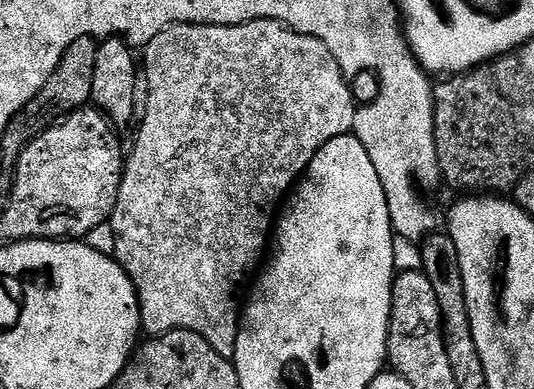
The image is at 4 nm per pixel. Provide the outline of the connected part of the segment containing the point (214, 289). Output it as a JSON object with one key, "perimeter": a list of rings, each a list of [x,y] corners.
{"perimeter":[[[247,21],[244,25],[172,25],[166,31],[154,35],[154,39],[143,46],[142,73],[148,78],[148,99],[142,109],[144,122],[141,123],[140,130],[136,133],[136,142],[132,149],[130,145],[130,152],[126,157],[124,178],[110,218],[116,236],[114,256],[136,288],[140,300],[140,323],[145,334],[159,335],[168,333],[171,329],[189,329],[201,333],[212,344],[214,351],[218,351],[218,355],[232,359],[236,355],[242,294],[261,264],[260,256],[269,248],[278,210],[297,182],[307,174],[310,163],[314,155],[318,155],[320,148],[330,143],[330,139],[351,134],[358,106],[352,97],[349,78],[345,77],[328,48],[310,35],[295,33],[281,21]]]}

